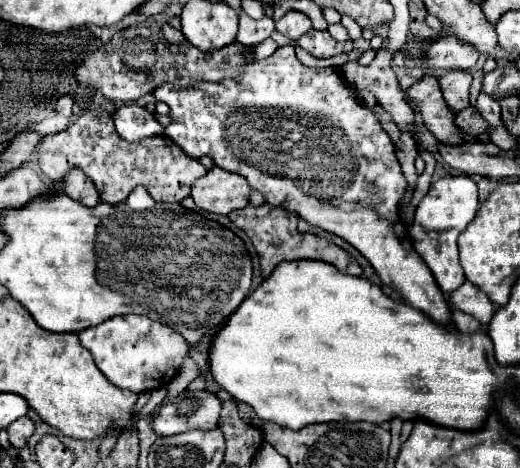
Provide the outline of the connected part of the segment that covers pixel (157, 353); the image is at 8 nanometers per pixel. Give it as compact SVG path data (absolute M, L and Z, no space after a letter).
M116 316L78 334L80 344L92 354L100 372L118 388L136 394L164 388L176 376L188 356L186 340L172 328L150 320L148 316Z

